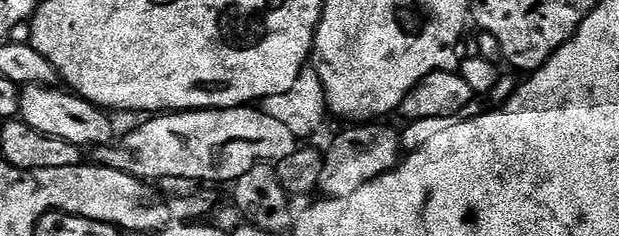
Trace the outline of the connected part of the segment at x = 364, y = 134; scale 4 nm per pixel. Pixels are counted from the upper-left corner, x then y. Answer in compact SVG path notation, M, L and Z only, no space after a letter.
M349 125L342 135L333 139L329 152L324 152L323 173L319 177L319 191L330 199L351 197L355 189L371 183L381 175L392 171L403 159L403 148L398 128L381 125Z

